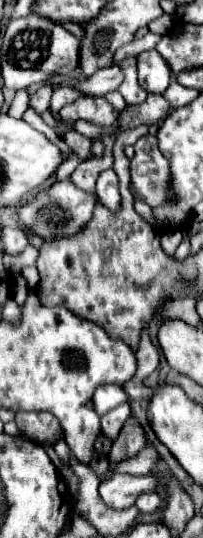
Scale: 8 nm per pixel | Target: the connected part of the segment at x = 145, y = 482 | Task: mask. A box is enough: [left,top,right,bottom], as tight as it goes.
[99,474,159,510]

